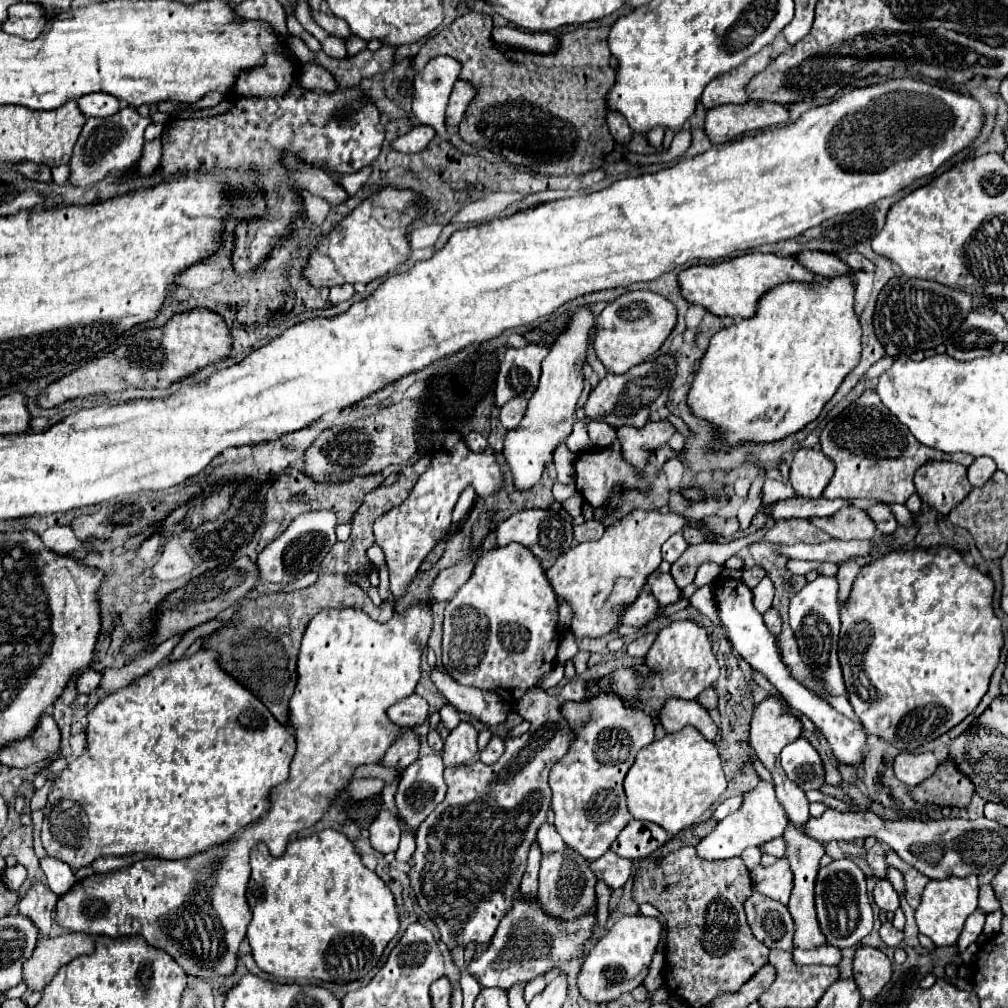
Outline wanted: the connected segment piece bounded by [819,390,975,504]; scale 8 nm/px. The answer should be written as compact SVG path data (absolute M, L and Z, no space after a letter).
M865 390L855 402L851 402L837 418L833 418L821 432L821 450L835 464L835 476L823 490L827 500L835 498L873 498L877 502L899 502L913 494L913 474L919 466L933 460L957 462L965 468L973 464L971 454L945 454L933 448L921 446L917 438L909 432L905 424L901 424L883 402L877 398L875 390Z

